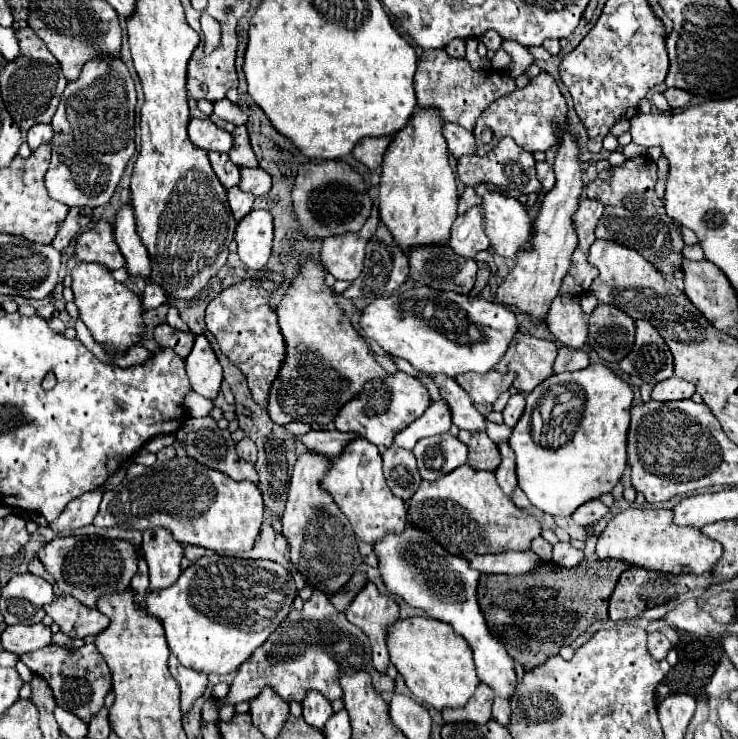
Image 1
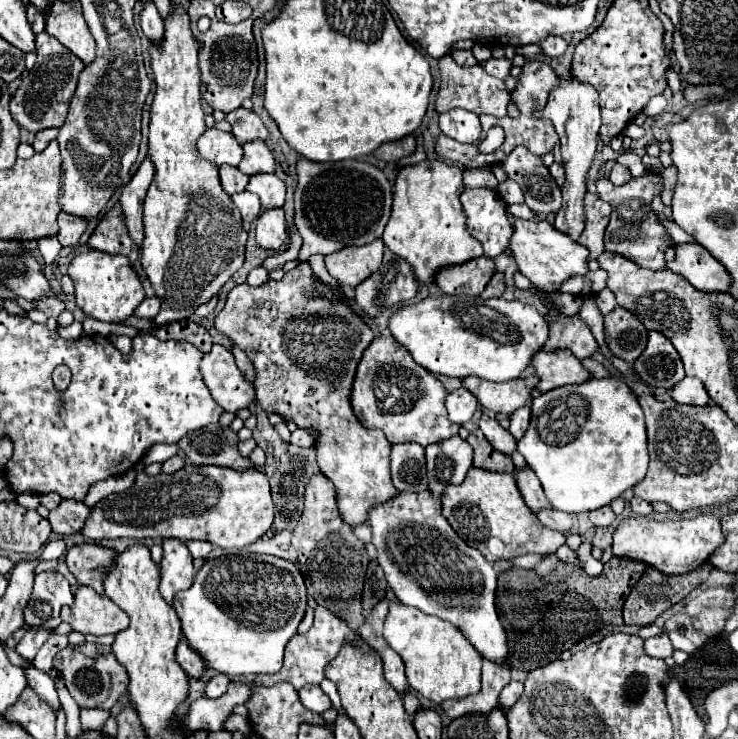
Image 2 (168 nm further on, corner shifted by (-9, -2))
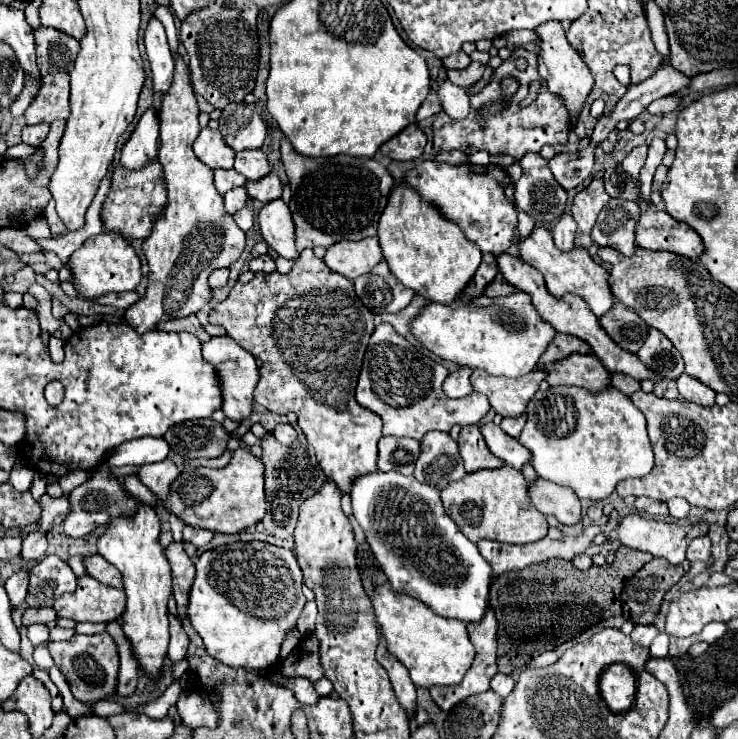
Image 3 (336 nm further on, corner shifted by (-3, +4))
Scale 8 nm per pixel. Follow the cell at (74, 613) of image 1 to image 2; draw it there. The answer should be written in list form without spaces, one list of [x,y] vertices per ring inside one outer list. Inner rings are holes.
[[[86,587],[76,589],[74,603],[62,609],[62,621],[84,635],[116,635],[128,627],[128,617],[122,609],[106,595],[98,595]]]

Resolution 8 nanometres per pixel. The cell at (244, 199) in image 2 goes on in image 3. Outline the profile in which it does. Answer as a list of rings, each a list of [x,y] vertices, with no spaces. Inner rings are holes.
[[[242,185],[242,187],[236,187],[236,189],[228,191],[228,193],[224,195],[226,211],[228,211],[230,215],[234,215],[236,211],[240,211],[240,209],[244,207],[244,203],[246,203],[246,195],[248,195],[248,191],[246,191],[246,185]]]

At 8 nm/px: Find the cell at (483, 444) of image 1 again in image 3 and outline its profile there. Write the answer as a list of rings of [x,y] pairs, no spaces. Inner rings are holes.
[[[476,425],[464,427],[460,431],[458,447],[460,447],[460,455],[464,459],[464,467],[468,473],[474,473],[480,469],[496,469],[496,467],[504,465],[502,459],[496,459],[490,453],[490,449],[486,447],[484,437]]]

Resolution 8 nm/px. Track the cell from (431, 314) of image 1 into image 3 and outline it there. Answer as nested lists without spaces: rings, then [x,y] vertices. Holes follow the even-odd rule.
[[[524,291],[496,299],[486,295],[458,299],[452,307],[430,303],[418,313],[410,329],[434,355],[502,377],[522,377],[534,371],[538,359],[556,337],[556,329],[540,317],[532,305],[532,297]]]

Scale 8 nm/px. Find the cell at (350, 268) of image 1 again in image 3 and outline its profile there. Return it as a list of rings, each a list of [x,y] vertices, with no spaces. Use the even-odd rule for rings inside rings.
[[[366,237],[360,241],[340,241],[328,247],[324,261],[332,271],[352,281],[364,273],[370,273],[372,267],[382,261],[378,237]]]

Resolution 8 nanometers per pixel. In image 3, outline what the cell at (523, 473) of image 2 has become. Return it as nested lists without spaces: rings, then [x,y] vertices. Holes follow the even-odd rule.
[[[538,479],[530,485],[530,499],[540,513],[556,517],[562,525],[576,525],[582,519],[580,499],[576,497],[576,493],[556,483]]]

